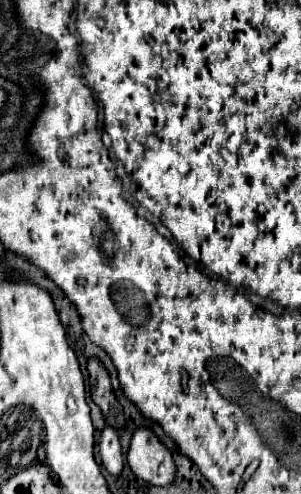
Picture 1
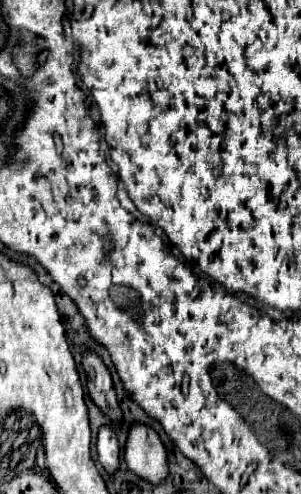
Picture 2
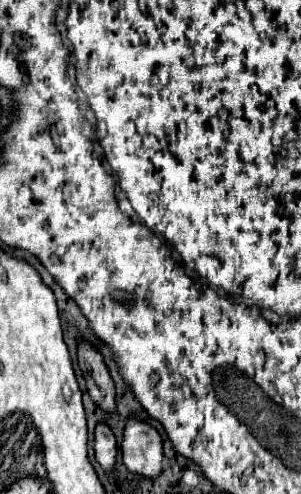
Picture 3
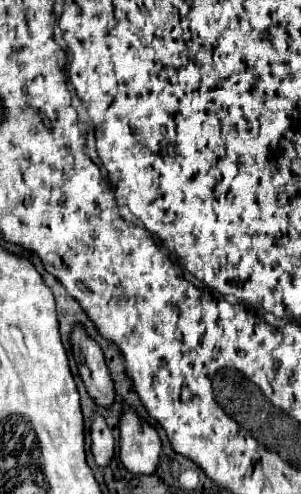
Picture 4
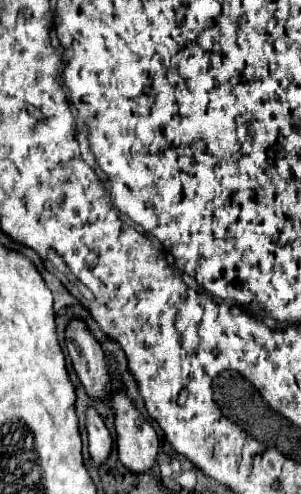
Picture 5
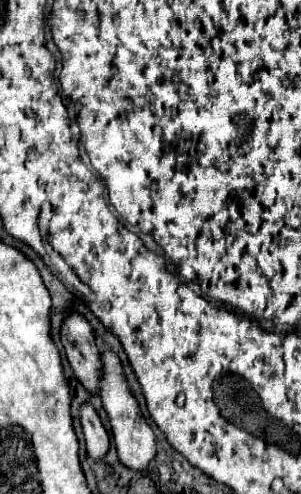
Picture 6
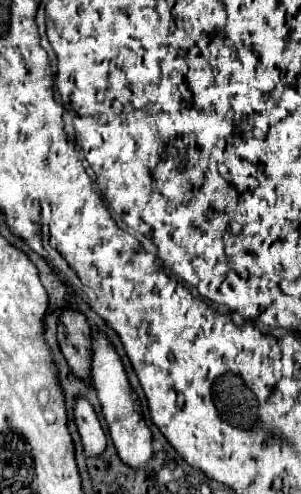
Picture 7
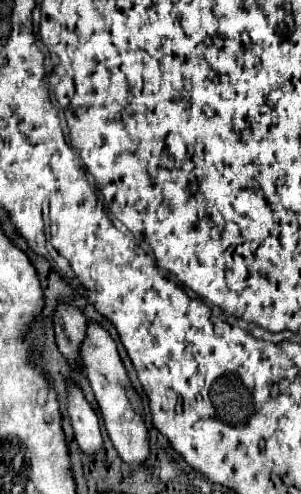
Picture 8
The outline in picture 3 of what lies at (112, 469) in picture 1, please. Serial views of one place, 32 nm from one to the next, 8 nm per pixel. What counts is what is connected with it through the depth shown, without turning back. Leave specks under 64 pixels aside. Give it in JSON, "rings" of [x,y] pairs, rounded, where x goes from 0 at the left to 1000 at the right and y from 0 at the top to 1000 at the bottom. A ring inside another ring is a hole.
{"rings":[[[352,854],[319,858],[319,870],[312,870],[312,923],[319,923],[319,935],[346,951],[365,951],[385,935],[385,887],[379,887],[379,879],[359,866]]]}

